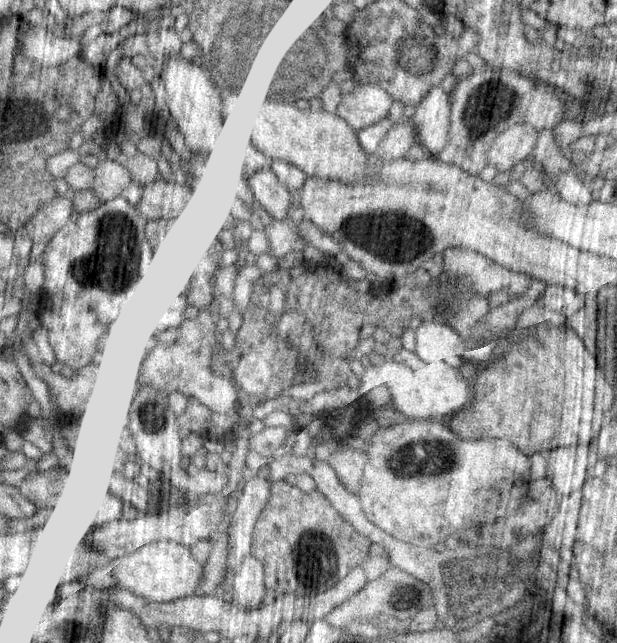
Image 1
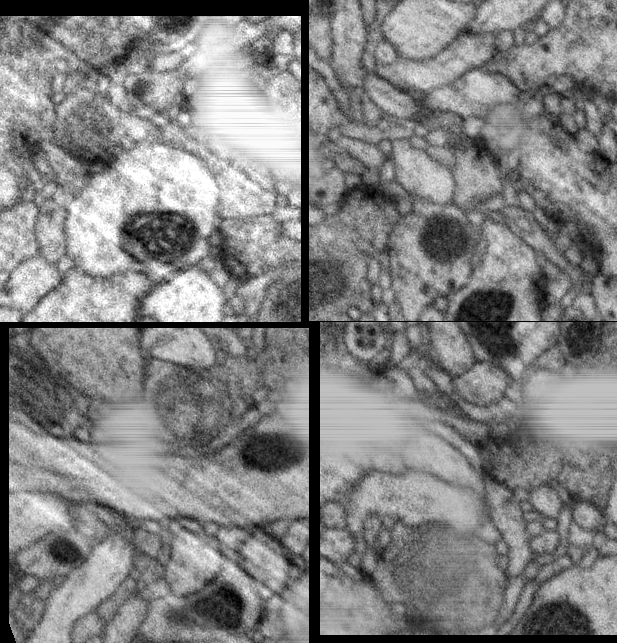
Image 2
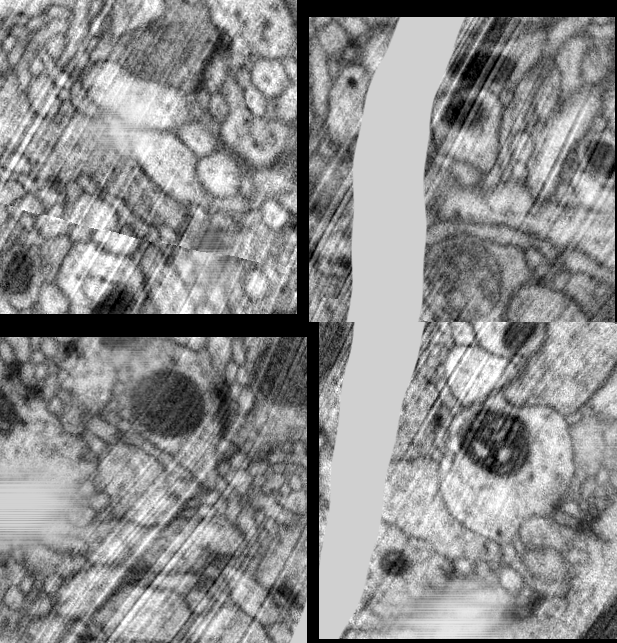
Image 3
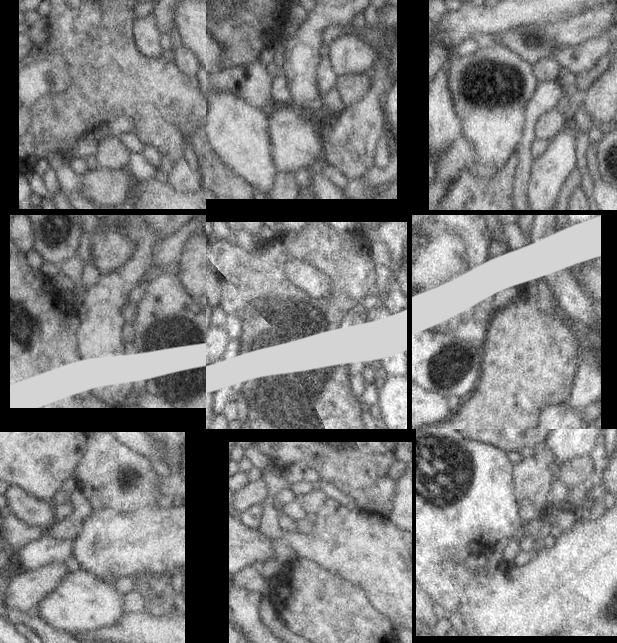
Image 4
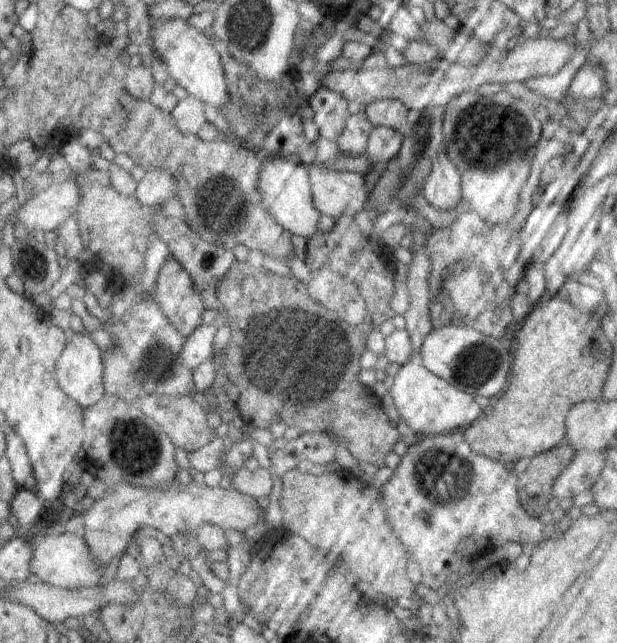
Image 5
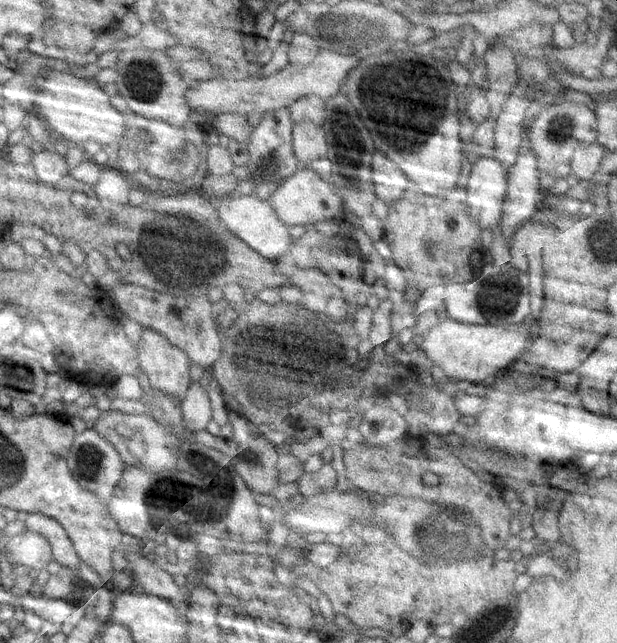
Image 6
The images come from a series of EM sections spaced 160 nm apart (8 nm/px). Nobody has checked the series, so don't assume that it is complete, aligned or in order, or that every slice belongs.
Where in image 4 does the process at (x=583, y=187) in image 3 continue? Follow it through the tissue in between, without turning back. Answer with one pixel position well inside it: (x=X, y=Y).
(x=611, y=203)

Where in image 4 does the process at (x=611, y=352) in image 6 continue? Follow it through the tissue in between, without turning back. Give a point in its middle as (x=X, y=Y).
(x=531, y=478)

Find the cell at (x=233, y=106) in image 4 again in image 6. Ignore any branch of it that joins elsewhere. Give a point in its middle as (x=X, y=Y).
(x=253, y=222)

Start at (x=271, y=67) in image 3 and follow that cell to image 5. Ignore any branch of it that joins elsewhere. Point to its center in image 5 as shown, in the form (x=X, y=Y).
(x=390, y=113)

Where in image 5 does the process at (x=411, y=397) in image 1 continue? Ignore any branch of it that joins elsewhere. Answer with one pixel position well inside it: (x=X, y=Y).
(x=430, y=406)

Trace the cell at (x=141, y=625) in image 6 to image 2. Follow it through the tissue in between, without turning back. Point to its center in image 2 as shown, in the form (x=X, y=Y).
(x=420, y=27)

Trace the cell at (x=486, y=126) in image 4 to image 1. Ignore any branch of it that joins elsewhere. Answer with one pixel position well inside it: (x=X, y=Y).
(x=512, y=145)

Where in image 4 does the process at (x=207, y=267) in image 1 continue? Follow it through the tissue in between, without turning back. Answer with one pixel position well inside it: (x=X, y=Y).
(x=199, y=275)

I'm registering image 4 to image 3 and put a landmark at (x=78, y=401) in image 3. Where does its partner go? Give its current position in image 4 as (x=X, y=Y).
(x=96, y=325)

